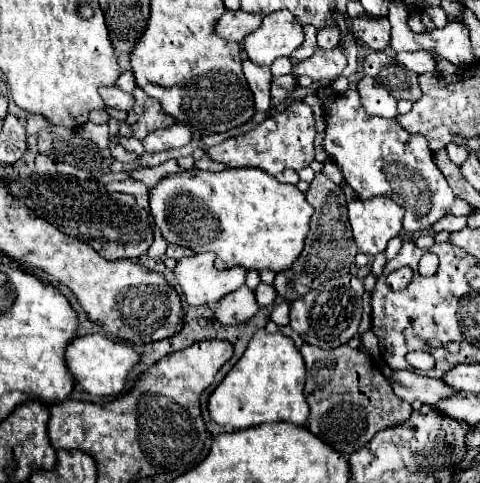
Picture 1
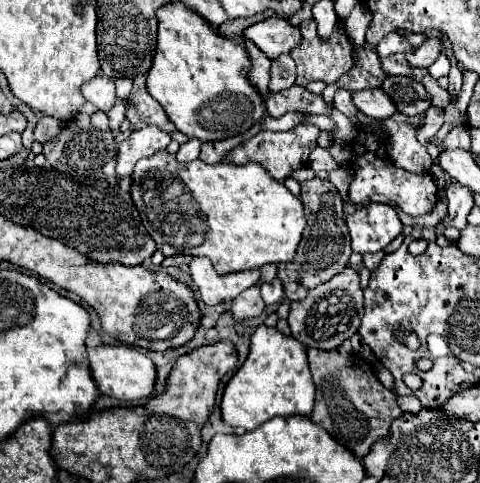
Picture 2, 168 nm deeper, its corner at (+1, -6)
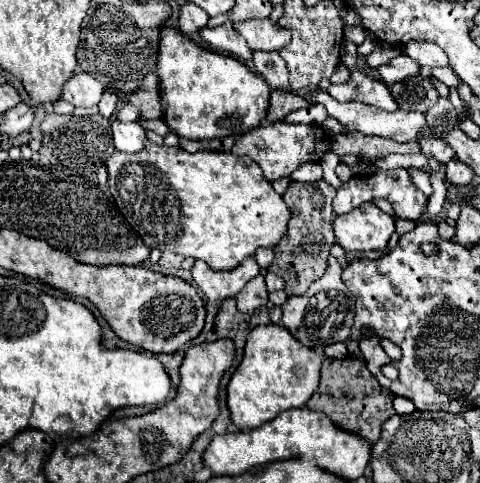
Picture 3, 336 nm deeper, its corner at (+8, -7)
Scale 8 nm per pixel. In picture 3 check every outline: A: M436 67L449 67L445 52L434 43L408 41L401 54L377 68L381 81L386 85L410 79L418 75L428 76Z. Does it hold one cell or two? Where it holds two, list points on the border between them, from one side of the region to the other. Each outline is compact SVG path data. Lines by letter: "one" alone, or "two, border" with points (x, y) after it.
A: two, border (401, 53), (409, 55), (419, 65), (421, 74)

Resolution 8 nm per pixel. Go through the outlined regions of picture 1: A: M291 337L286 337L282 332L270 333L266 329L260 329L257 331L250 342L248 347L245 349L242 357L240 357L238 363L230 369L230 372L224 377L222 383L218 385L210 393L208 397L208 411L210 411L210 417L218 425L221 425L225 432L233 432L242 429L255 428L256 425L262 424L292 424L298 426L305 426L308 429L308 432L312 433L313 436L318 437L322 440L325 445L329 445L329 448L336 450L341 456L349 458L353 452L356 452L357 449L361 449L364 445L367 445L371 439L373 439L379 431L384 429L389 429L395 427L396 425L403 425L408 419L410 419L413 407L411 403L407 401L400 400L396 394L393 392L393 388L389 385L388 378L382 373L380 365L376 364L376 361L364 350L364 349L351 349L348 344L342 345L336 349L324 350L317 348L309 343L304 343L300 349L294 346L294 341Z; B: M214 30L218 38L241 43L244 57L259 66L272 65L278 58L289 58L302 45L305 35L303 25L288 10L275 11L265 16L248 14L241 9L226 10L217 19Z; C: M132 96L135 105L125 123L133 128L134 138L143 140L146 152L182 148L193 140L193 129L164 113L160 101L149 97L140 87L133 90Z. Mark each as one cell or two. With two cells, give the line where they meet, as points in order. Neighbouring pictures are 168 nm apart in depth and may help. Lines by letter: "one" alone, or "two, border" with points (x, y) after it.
A: two, border (299, 349), (305, 368), (302, 389), (308, 406), (305, 425)
B: two, border (263, 16), (261, 23), (251, 30), (241, 42)
C: two, border (176, 121), (163, 128), (152, 130), (143, 140)

